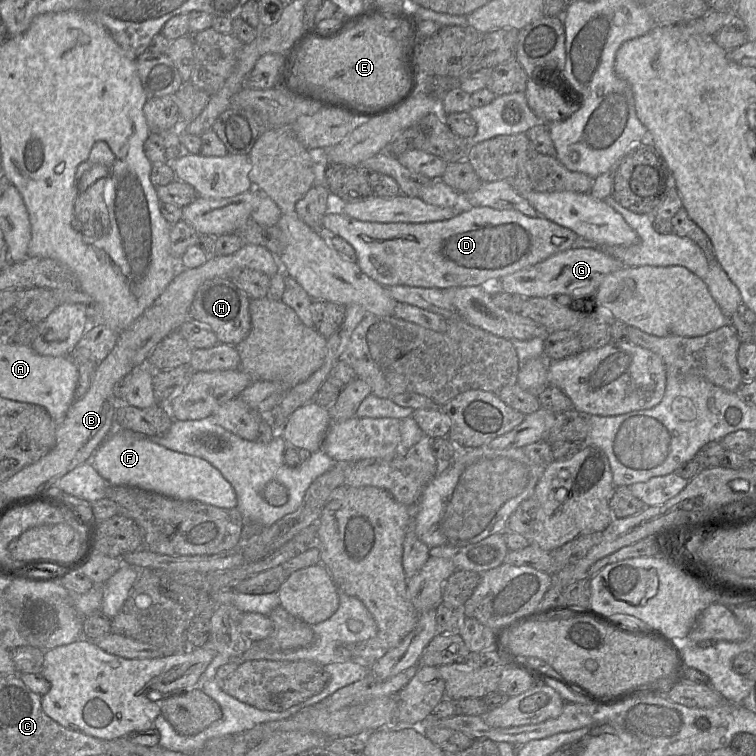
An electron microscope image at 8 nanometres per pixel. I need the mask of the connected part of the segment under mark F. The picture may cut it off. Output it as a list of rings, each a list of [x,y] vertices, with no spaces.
[[[115,430],[97,448],[90,463],[109,485],[132,486],[181,500],[198,500],[220,508],[237,506],[236,493],[221,472],[203,458],[170,450],[149,438],[135,438],[126,431]]]

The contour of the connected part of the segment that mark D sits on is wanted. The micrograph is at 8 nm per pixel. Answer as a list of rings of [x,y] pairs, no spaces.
[[[333,206],[323,217],[321,230],[349,242],[356,251],[356,262],[361,270],[382,286],[407,285],[438,289],[482,286],[489,279],[500,279],[571,249],[578,238],[572,230],[544,217],[529,217],[516,210],[467,206],[463,206],[450,219],[425,223],[360,221]]]

